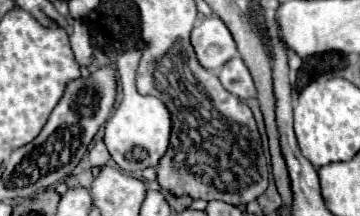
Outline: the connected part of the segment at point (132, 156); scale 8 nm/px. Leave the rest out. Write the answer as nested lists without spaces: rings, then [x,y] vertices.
[[[136,47],[119,53],[116,57],[115,62],[122,84],[122,102],[118,104],[114,116],[106,122],[106,130],[104,130],[104,144],[112,160],[124,172],[142,172],[148,166],[156,166],[170,142],[170,112],[166,110],[166,106],[162,106],[158,98],[142,96],[134,88],[134,79],[141,56],[142,49]]]

